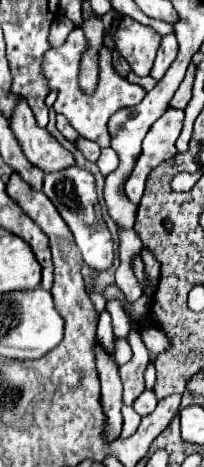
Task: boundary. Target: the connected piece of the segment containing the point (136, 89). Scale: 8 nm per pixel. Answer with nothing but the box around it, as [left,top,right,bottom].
[42,27,145,147]

